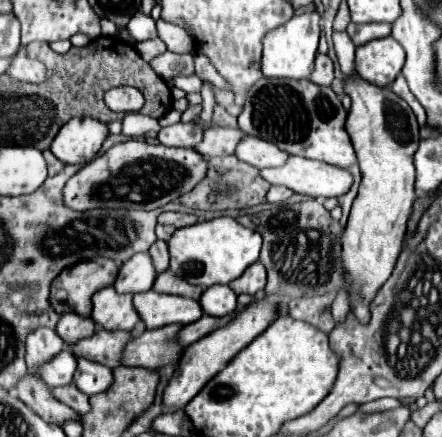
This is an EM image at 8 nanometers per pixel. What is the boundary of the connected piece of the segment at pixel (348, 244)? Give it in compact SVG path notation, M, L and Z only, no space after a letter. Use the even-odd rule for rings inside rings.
M356 72L344 76L344 92L352 98L346 130L352 138L362 182L352 204L350 218L342 232L344 290L350 300L350 312L360 324L370 320L370 302L382 284L390 278L406 234L406 222L416 200L412 156L418 148L418 120L412 108L390 88L380 88L362 80Z

